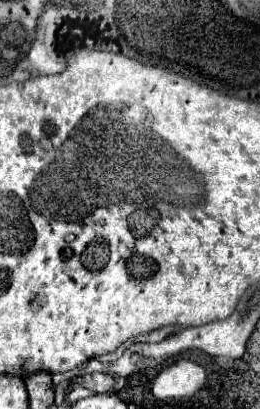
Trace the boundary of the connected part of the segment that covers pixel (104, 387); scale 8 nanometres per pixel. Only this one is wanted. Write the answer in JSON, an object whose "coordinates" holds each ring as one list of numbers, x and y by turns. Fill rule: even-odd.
{"coordinates":[[90,373,86,377,78,377,80,383,84,379,86,379,86,387,90,387,90,391,94,393,112,393,116,387,114,375,108,375,108,373]]}

